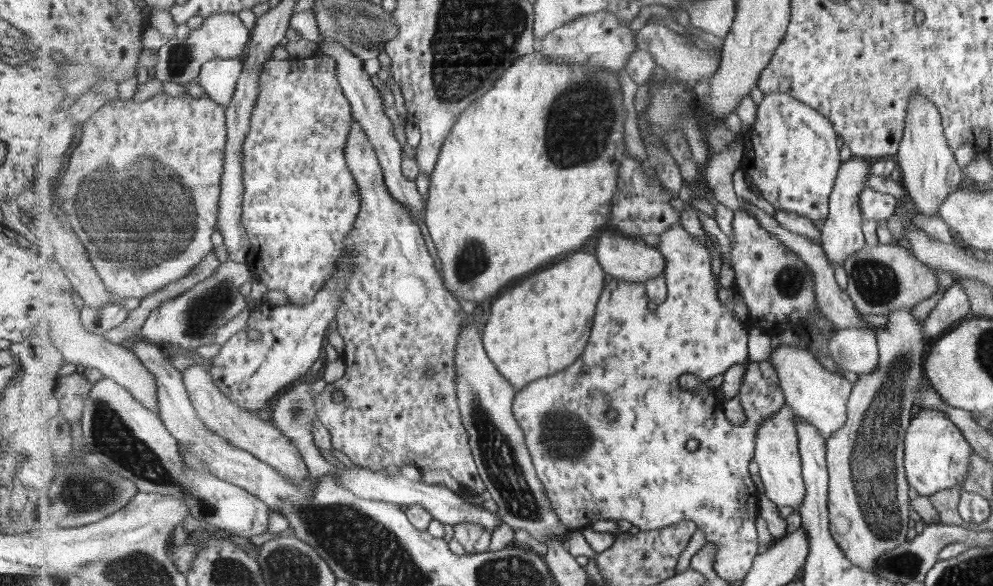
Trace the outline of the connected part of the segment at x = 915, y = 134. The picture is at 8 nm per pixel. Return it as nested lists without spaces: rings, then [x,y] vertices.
[[[912,92],[907,97],[907,108],[903,124],[905,124],[905,127],[903,127],[903,141],[896,153],[896,155],[899,155],[896,163],[899,166],[899,170],[901,170],[899,180],[905,194],[913,201],[913,204],[921,214],[936,216],[945,198],[953,193],[954,190],[957,190],[957,186],[959,186],[959,182],[963,178],[961,169],[955,162],[954,153],[946,144],[946,138],[942,134],[939,112],[920,92]]]

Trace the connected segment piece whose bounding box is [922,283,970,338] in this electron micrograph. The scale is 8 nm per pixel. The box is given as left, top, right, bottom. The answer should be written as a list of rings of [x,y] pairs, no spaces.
[[[957,283],[949,286],[939,299],[935,307],[922,322],[922,330],[927,329],[927,334],[938,337],[941,332],[946,332],[953,322],[964,320],[970,312],[968,294]]]

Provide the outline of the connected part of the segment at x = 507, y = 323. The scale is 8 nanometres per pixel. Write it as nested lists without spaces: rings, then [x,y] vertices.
[[[575,254],[559,264],[555,264],[549,270],[543,270],[527,280],[523,280],[519,286],[507,290],[493,302],[491,318],[485,328],[485,346],[491,354],[491,360],[498,366],[503,378],[507,378],[518,391],[531,385],[531,382],[563,372],[567,366],[577,362],[577,358],[585,352],[585,346],[591,336],[591,328],[595,322],[596,310],[603,288],[606,288],[606,271],[597,255]]]

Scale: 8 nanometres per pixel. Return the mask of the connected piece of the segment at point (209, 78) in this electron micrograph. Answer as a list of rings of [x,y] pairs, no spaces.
[[[243,57],[213,59],[203,64],[197,81],[205,91],[205,95],[227,109],[233,101],[243,69]]]

